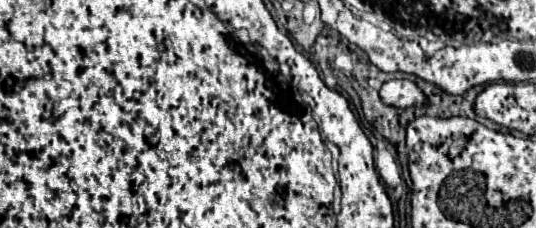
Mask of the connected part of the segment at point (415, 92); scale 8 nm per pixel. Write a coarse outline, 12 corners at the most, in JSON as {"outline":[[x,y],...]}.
{"outline":[[410,79],[380,87],[380,99],[396,109],[424,105],[424,91]]}

